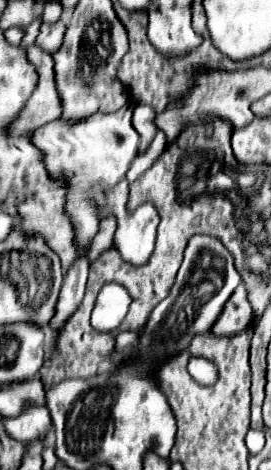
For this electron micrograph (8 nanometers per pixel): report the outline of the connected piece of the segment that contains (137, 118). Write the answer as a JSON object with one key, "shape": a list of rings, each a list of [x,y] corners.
{"shape":[[[137,104],[133,111],[133,126],[141,136],[141,144],[139,144],[139,154],[145,154],[145,150],[149,148],[151,140],[157,134],[157,126],[155,126],[155,112],[149,105]]]}

